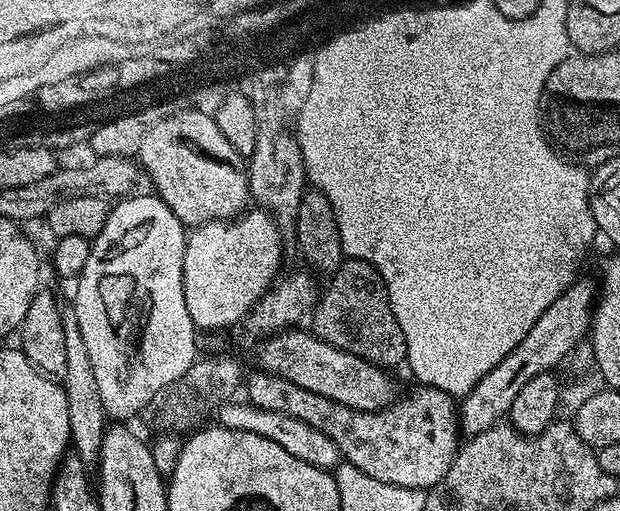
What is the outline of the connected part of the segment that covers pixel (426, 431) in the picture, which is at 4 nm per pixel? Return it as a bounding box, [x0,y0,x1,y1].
[246,369,458,492]

